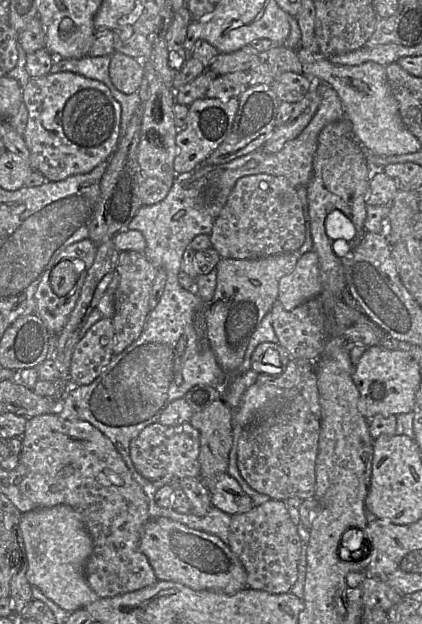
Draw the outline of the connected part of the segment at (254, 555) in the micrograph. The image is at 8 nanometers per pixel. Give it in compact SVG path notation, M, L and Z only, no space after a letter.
M271 499L246 512L231 516L228 546L238 557L247 573L247 586L271 594L290 591L297 579L297 559L300 538L291 521L286 504Z

